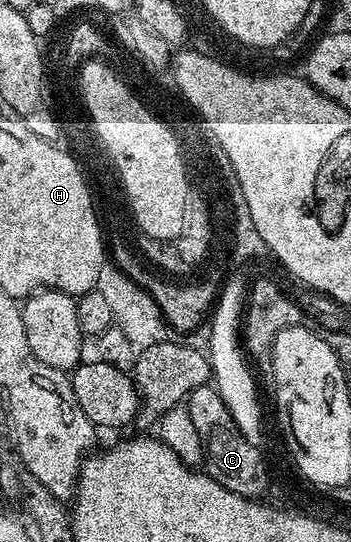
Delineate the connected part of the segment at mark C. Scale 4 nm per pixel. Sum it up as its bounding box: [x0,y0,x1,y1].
[187,382,269,499]

